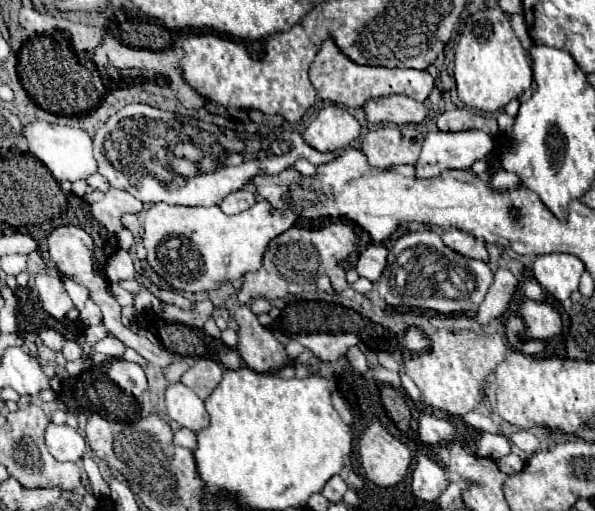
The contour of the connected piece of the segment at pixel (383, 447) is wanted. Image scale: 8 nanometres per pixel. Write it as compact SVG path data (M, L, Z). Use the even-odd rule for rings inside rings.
M379 421L371 423L361 435L359 455L367 479L379 487L393 487L401 483L411 463L407 445L389 435Z

